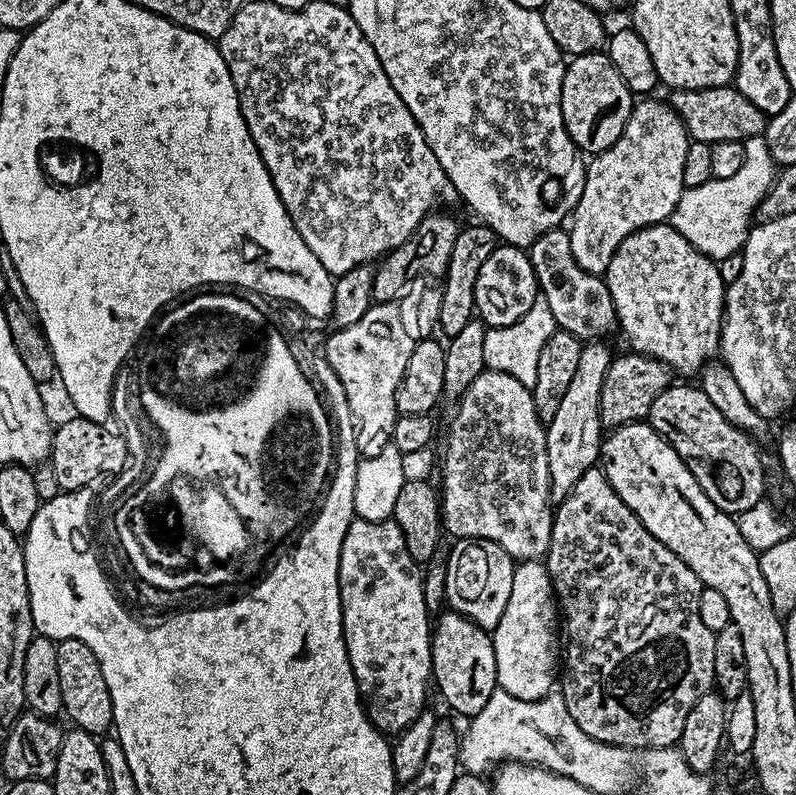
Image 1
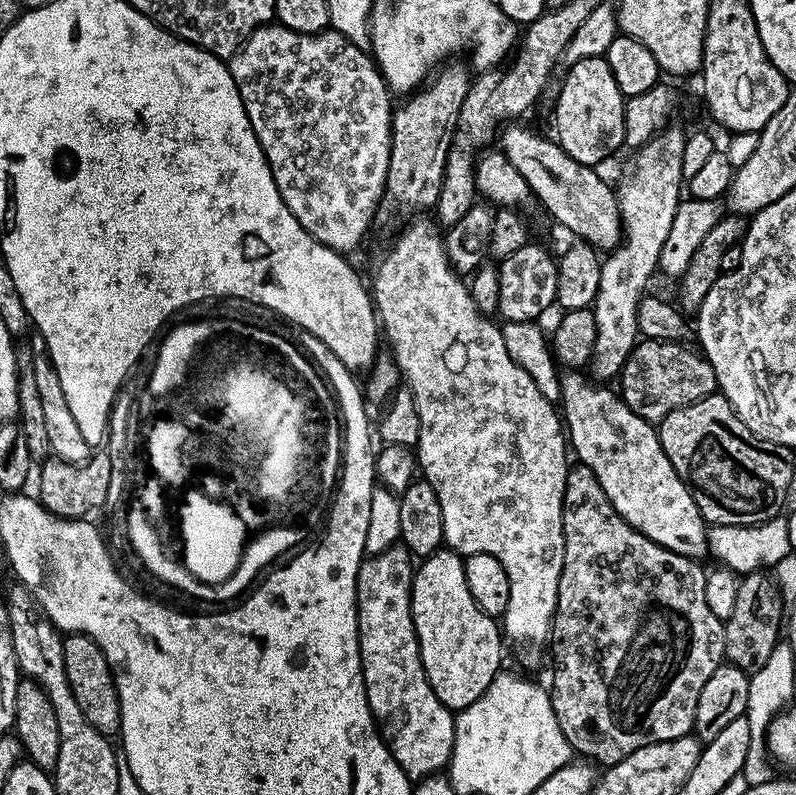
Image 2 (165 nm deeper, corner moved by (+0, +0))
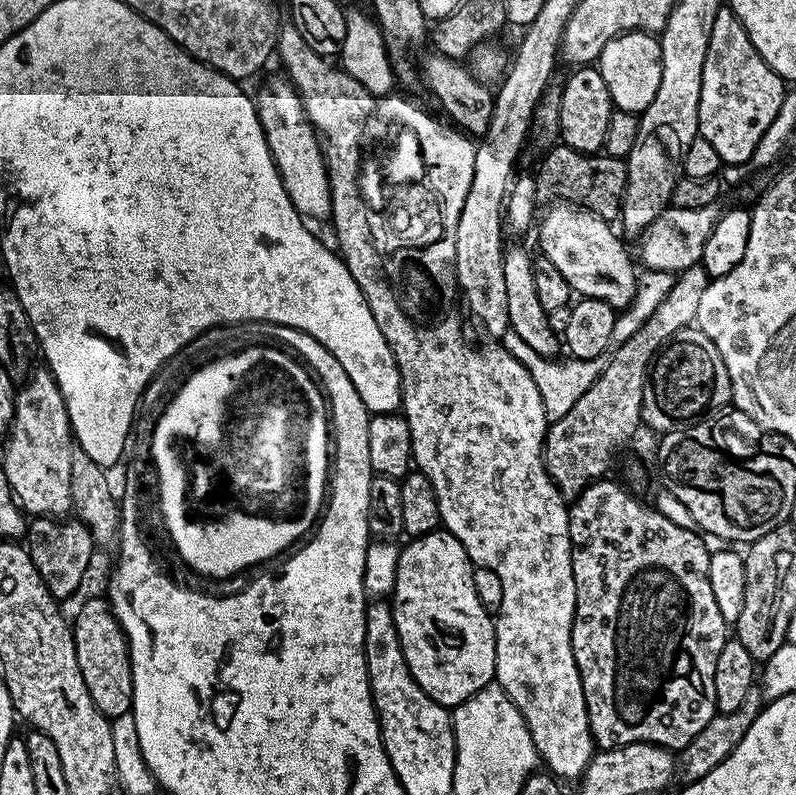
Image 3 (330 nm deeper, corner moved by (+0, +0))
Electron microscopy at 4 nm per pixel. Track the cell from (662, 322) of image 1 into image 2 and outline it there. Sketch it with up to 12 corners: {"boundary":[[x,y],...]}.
{"boundary":[[512,122],[498,144],[529,193],[597,250],[624,224],[613,185]]}

